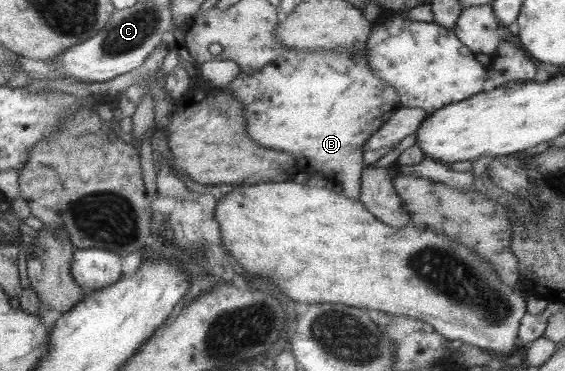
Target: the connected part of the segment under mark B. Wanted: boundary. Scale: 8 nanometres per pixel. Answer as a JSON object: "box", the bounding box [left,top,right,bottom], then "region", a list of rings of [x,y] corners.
{"box":[216,48,400,200],"region":[[[341,48],[311,52],[283,49],[265,67],[255,73],[238,73],[229,86],[216,92],[231,93],[244,105],[248,136],[257,145],[279,149],[293,157],[307,158],[309,163],[314,164],[319,172],[329,178],[329,182],[340,183],[341,193],[345,197],[358,200],[360,175],[364,166],[363,144],[400,107],[396,90],[381,80],[369,67],[365,49],[353,53]]]}

